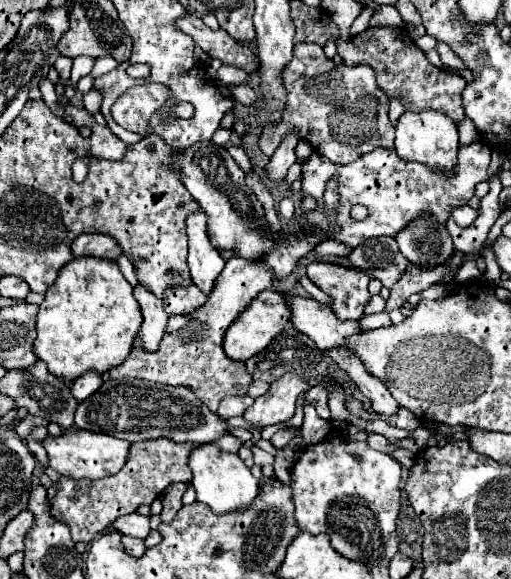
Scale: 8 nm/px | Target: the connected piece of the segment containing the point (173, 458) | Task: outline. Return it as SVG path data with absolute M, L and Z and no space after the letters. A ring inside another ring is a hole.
M166 438L134 442L126 464L114 476L102 480L60 478L58 492L52 498L52 516L58 516L58 520L68 524L74 542L88 544L106 532L118 516L134 512L140 504L152 504L170 484L190 482L192 472L188 458L194 448L198 448L198 444L178 444Z

